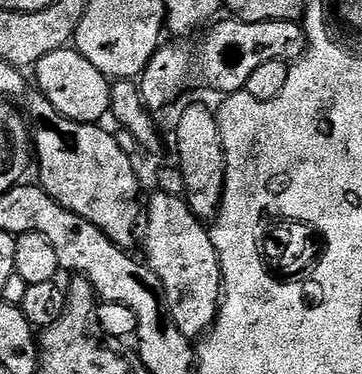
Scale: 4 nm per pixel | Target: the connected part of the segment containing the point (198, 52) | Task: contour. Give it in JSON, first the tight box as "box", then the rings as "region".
{"box":[139,18,305,113],"region":[[[228,18],[214,22],[204,32],[206,35],[201,47],[192,47],[189,41],[166,42],[158,47],[147,69],[139,76],[141,96],[150,111],[160,113],[164,107],[171,106],[184,93],[185,87],[191,86],[192,83],[205,82],[211,90],[221,91],[222,96],[235,95],[238,91],[245,90],[247,77],[251,77],[252,71],[259,69],[259,65],[265,64],[266,61],[292,64],[305,54],[305,28],[301,23],[247,23],[244,19]]]}

